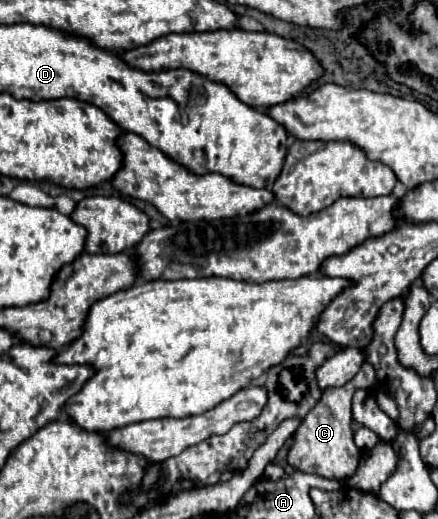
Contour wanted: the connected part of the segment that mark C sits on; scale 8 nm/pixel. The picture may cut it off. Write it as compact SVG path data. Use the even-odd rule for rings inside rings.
M363 363L359 373L341 387L327 387L321 401L307 413L303 423L293 435L293 447L289 451L289 463L303 473L315 473L327 479L347 479L355 473L363 453L353 443L351 431L351 397L355 389L363 385L375 385L375 369L369 363Z

